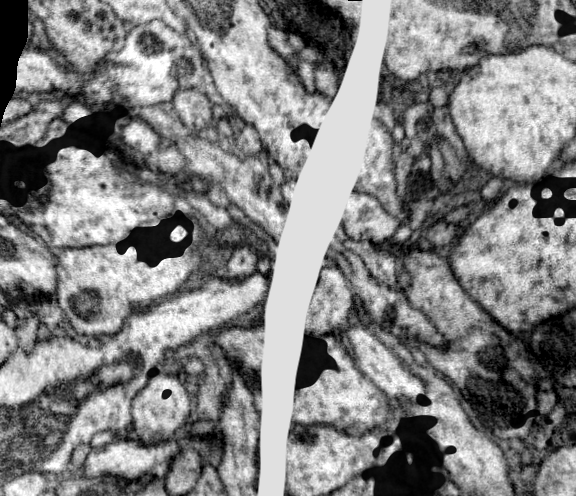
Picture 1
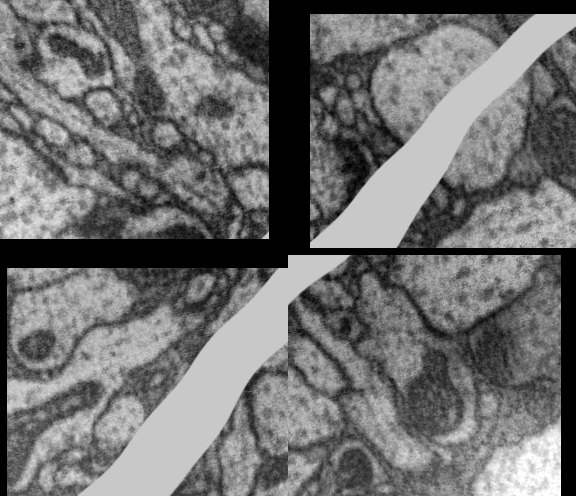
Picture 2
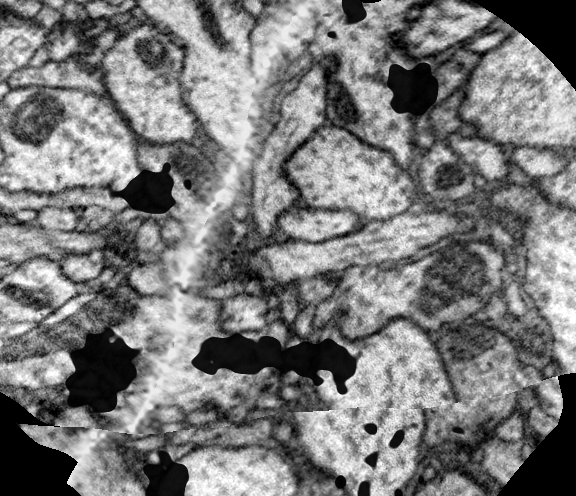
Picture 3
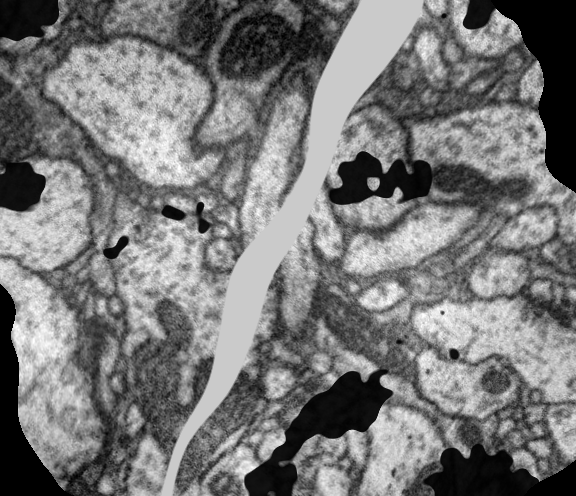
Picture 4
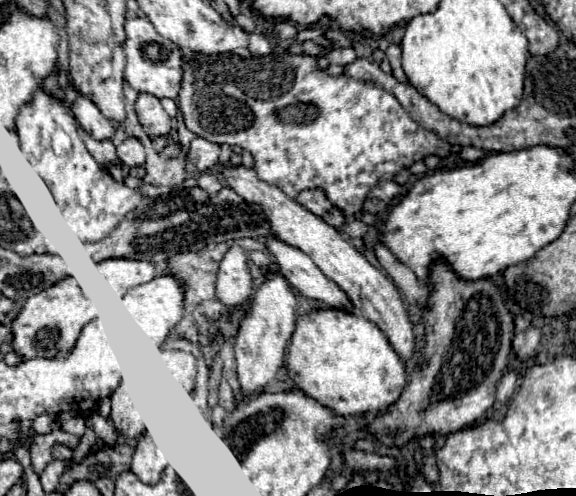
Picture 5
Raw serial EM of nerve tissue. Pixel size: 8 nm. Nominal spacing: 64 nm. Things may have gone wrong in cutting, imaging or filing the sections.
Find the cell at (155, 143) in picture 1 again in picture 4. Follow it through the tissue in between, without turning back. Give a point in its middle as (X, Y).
(332, 486)

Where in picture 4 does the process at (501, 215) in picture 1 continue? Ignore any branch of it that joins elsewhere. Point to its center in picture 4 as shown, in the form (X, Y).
(131, 99)

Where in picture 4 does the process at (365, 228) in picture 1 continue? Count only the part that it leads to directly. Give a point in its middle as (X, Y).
(220, 256)

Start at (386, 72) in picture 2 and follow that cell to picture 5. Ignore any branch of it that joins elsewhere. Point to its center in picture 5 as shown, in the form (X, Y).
(470, 57)

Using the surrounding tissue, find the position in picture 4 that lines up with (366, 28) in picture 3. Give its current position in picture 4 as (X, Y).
(535, 148)

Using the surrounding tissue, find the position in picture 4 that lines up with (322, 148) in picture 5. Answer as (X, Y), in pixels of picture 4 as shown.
(179, 270)

